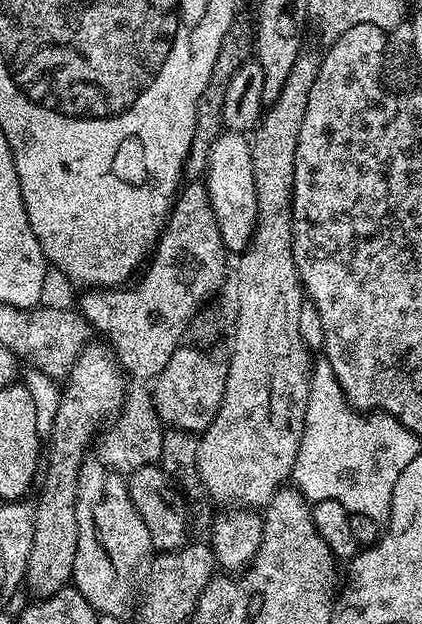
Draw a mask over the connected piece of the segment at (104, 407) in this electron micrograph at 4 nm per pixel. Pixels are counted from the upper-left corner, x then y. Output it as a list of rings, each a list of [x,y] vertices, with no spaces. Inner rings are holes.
[[[104,343],[101,344],[86,344],[69,369],[68,377],[61,388],[59,414],[55,414],[55,426],[47,438],[49,461],[46,464],[44,461],[43,475],[39,480],[41,493],[35,497],[34,538],[31,541],[23,583],[37,598],[53,596],[73,579],[75,546],[79,534],[79,522],[75,518],[79,470],[82,462],[87,459],[88,452],[85,451],[88,450],[93,435],[95,440],[102,425],[120,409],[127,391],[126,377],[121,365],[117,363],[114,353]]]

